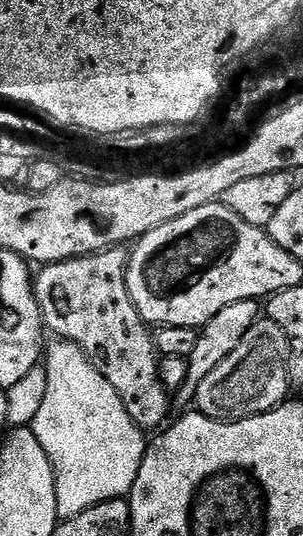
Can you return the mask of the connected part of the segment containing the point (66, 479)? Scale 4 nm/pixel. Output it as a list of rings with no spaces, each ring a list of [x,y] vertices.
[[[56,338],[51,342],[45,347],[45,370],[48,377],[45,399],[29,426],[37,441],[41,441],[41,449],[45,449],[53,465],[57,513],[60,520],[64,520],[85,513],[85,509],[98,503],[130,496],[131,486],[137,481],[143,454],[149,443],[143,430],[135,424],[133,417],[129,417],[121,397],[117,397],[117,389],[113,389],[113,385],[101,377],[99,370],[91,364],[89,357],[85,357],[82,349],[68,339]]]

